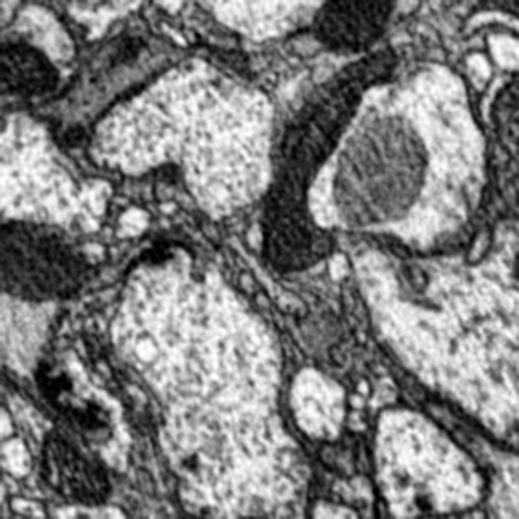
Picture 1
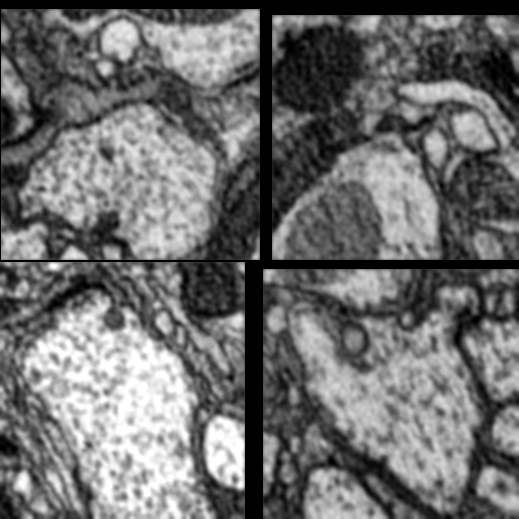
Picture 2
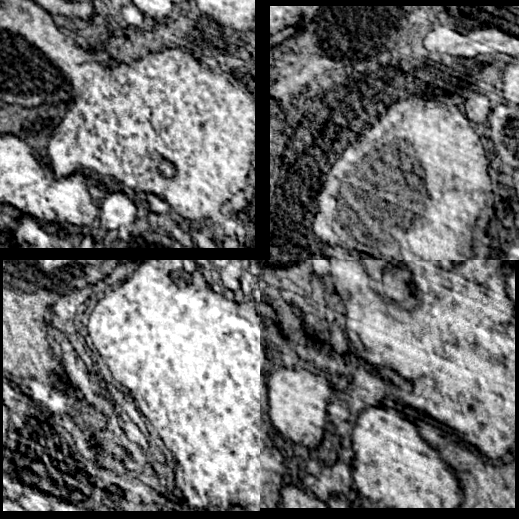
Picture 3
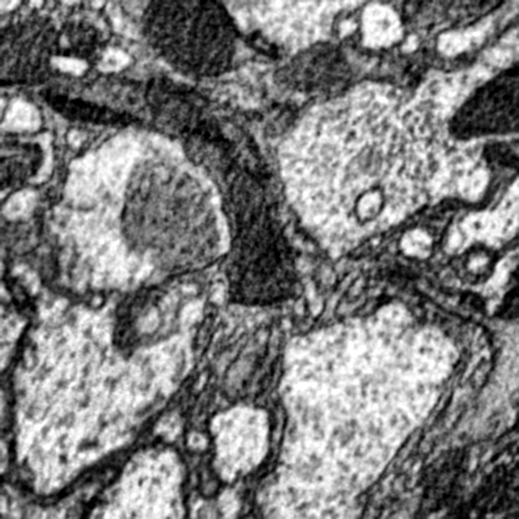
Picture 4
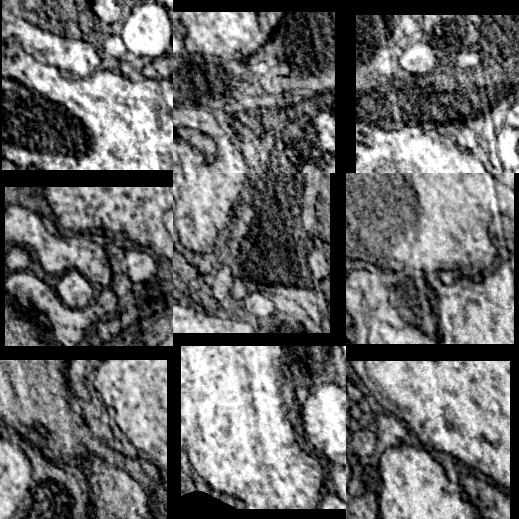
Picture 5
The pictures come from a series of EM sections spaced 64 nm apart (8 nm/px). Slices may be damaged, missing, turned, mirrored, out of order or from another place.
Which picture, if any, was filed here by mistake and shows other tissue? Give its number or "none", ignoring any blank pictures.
none

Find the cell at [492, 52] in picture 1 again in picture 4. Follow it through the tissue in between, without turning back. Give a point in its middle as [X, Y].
[21, 117]

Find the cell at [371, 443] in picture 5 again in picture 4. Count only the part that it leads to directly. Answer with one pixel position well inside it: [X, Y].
[196, 442]

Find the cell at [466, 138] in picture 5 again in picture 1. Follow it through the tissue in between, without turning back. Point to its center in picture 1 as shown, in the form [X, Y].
[478, 65]

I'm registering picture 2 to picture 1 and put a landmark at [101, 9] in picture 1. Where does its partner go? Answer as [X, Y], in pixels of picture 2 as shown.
[50, 51]

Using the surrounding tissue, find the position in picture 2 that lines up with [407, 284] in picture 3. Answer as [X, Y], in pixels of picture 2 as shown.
[365, 343]

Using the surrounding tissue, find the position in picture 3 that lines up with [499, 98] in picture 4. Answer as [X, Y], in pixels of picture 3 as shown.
[36, 67]

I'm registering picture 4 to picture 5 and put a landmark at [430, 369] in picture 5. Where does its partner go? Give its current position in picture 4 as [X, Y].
[118, 373]

